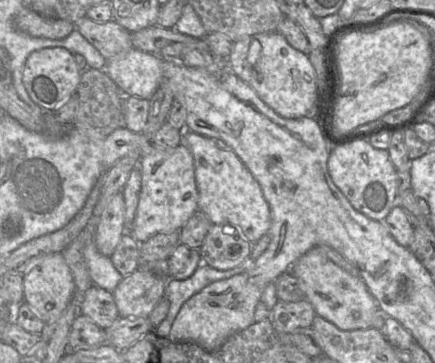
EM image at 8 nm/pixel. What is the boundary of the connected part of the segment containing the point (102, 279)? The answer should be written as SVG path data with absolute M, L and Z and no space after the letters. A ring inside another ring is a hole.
M94 235L88 243L85 244L83 255L87 262L90 277L94 285L113 292L123 276L114 267L110 257L101 254L94 242Z

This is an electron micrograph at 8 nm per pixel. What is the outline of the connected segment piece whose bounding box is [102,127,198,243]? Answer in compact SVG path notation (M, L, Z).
M126 127L115 129L105 140L103 148L103 173L130 151L138 151L141 172L141 191L135 219L130 231L139 243L157 233L179 231L198 210L198 189L195 180L194 158L184 145L174 149L155 147L143 133L134 133Z

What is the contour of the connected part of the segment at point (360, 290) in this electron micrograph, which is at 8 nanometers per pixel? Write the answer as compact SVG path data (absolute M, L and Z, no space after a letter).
M313 247L302 255L287 271L299 283L317 316L333 323L341 330L372 328L372 319L379 306L358 274L351 274L332 262L319 247Z

